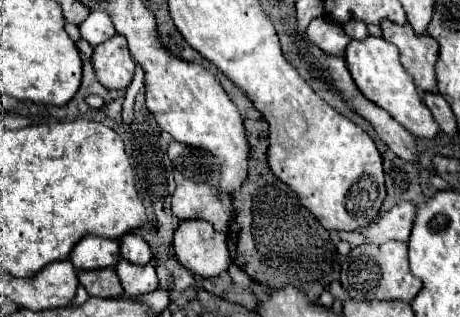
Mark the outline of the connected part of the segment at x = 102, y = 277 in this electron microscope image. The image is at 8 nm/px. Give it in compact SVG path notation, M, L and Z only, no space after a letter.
M104 268L96 272L78 272L78 278L90 296L98 296L98 298L124 296L124 288L118 280L118 274L112 268Z

